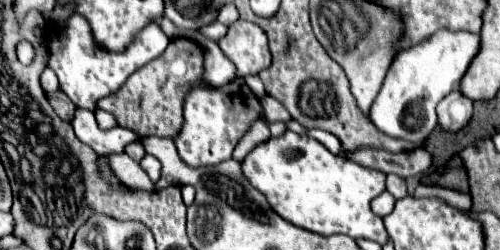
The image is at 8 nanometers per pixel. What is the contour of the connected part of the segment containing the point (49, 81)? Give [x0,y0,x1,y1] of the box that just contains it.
[40,67,59,92]

